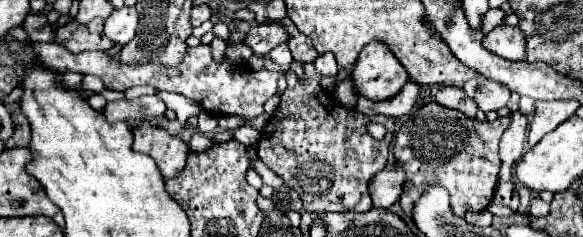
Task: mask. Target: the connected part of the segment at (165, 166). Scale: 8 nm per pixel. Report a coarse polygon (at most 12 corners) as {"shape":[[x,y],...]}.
{"shape":[[144,119],[134,151],[150,155],[164,177],[184,169],[190,149]]}

